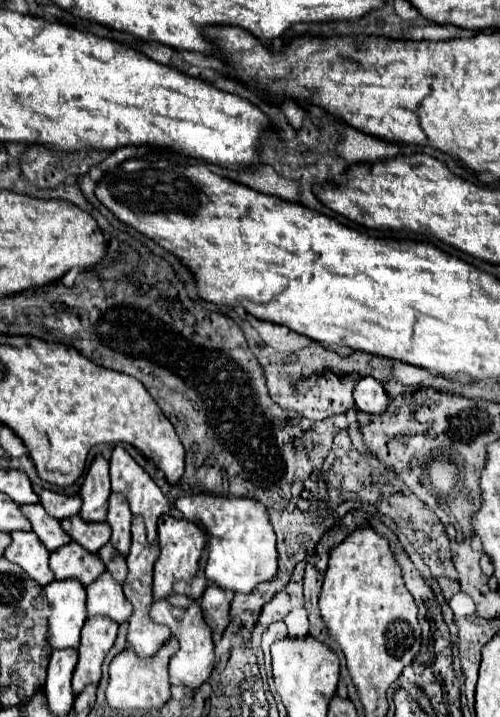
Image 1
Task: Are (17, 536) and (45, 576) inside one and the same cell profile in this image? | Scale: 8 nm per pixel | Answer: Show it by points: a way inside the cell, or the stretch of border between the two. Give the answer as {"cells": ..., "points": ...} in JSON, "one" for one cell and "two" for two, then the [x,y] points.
{"cells":"one","points":[[31,559],[34,574]]}

